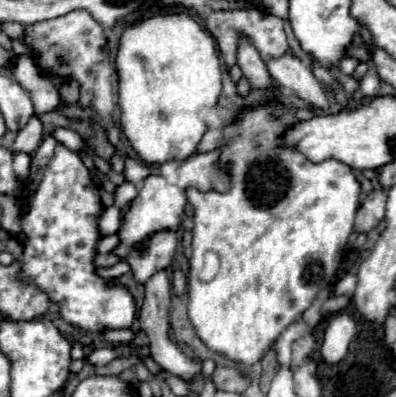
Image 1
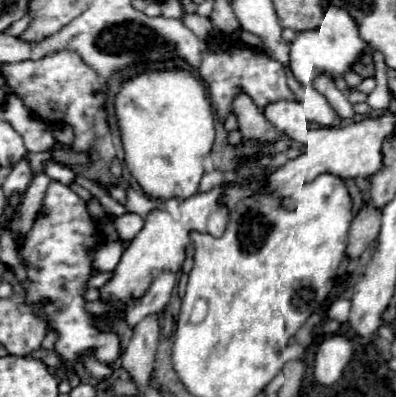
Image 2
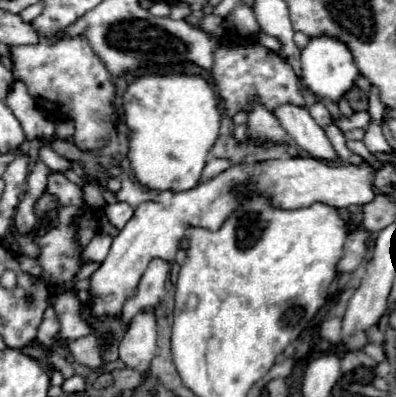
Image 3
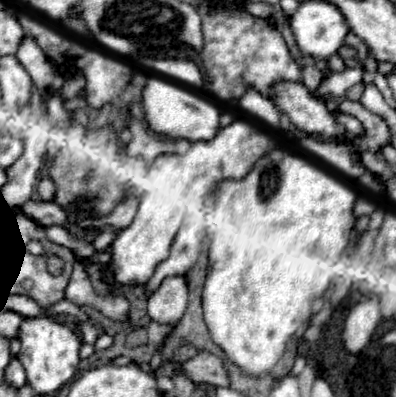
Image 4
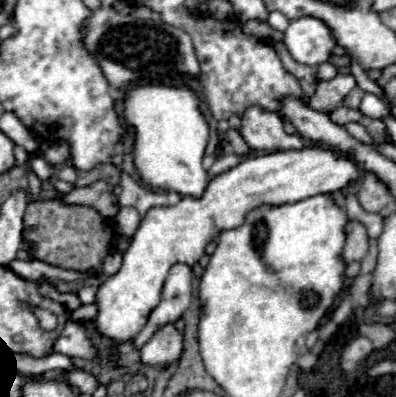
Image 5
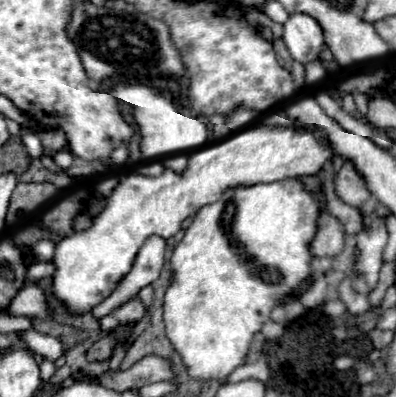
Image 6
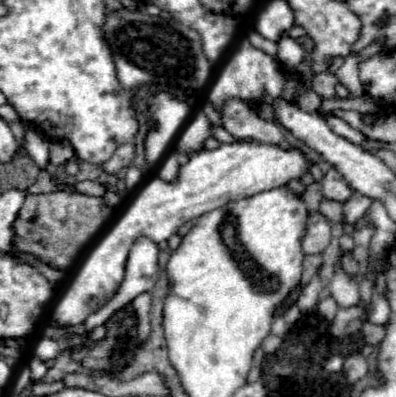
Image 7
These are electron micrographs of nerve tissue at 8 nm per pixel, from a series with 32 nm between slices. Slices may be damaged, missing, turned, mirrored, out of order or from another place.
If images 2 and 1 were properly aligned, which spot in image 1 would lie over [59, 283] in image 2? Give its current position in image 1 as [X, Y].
[63, 250]

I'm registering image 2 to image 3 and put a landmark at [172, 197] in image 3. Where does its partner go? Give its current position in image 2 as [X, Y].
[178, 205]

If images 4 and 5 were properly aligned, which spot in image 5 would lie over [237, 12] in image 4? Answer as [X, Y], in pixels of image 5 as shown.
[228, 32]

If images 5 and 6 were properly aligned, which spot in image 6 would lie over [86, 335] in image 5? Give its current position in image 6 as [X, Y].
[48, 296]

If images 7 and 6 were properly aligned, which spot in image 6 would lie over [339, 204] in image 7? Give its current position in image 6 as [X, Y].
[350, 210]

